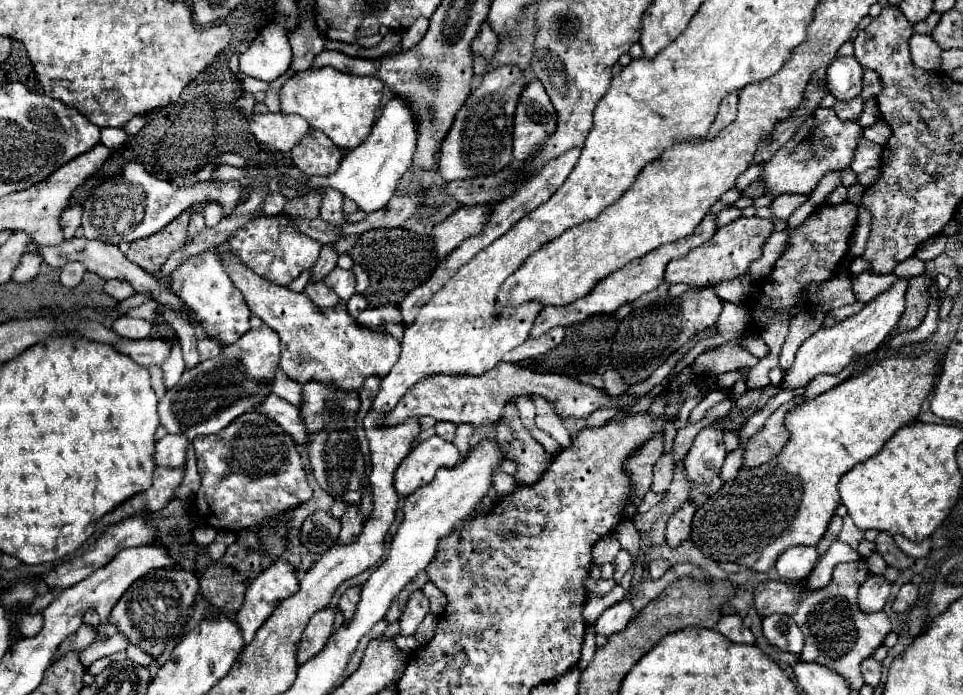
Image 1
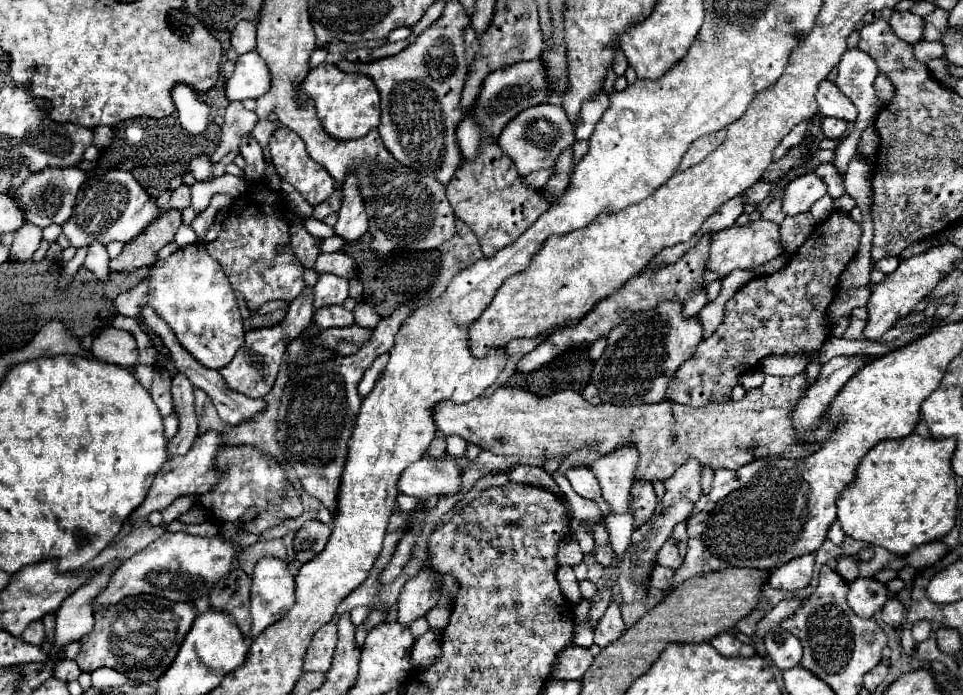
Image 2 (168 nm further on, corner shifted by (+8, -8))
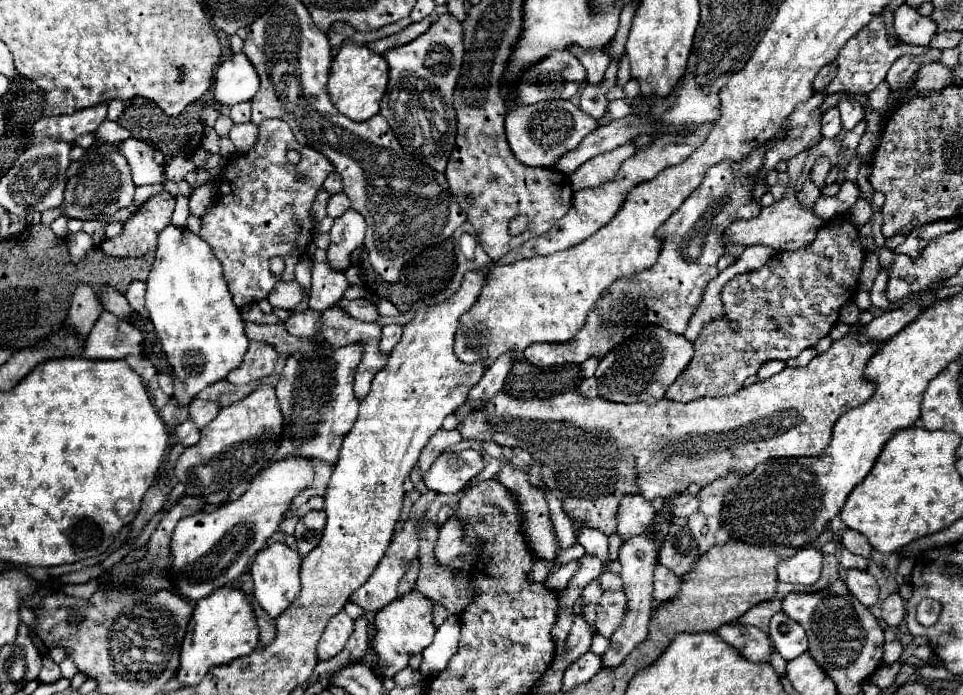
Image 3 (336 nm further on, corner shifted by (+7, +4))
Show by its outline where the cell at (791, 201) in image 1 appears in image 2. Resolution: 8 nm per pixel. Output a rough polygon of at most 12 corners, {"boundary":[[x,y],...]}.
{"boundary":[[817,174],[785,188],[783,212],[807,212],[825,194]]}

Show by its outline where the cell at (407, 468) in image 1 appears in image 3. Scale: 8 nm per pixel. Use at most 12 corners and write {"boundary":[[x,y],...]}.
{"boundary":[[476,450],[444,452],[424,474],[432,492],[456,494],[480,470]]}

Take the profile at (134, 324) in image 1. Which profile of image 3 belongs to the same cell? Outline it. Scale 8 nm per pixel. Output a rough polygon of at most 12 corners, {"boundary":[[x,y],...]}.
{"boundary":[[104,310],[90,330],[86,358],[140,354],[144,336]]}

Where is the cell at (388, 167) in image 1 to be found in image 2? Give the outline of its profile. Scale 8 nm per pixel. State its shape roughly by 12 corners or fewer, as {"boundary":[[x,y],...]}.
{"boundary":[[353,174],[341,186],[345,198],[335,234],[355,244],[367,232],[367,214]]}

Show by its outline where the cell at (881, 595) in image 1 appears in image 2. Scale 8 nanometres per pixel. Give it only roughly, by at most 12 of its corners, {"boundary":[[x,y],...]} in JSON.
{"boundary":[[873,578],[849,582],[847,600],[857,616],[871,618],[887,602]]}

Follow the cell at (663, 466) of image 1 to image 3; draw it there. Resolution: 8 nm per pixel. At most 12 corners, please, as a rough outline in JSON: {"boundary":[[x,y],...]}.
{"boundary":[[626,494],[618,506],[622,540],[642,534],[654,518],[642,494]]}

